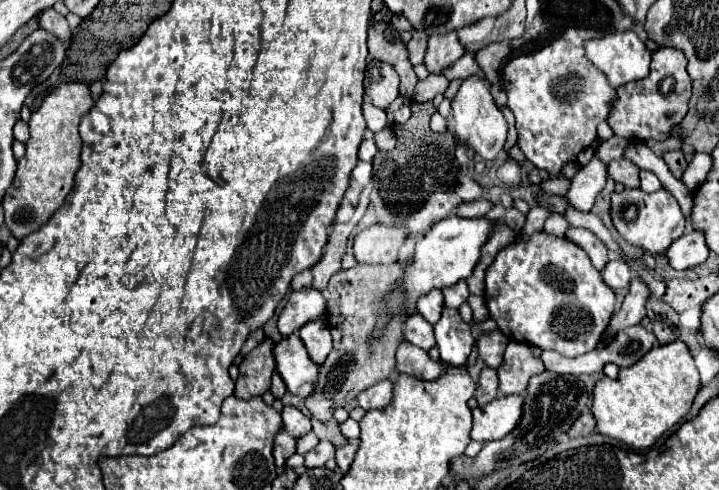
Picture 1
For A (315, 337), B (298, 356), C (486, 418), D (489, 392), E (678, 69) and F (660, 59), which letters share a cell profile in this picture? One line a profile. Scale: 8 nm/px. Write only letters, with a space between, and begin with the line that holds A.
A
B
C
D
E F

